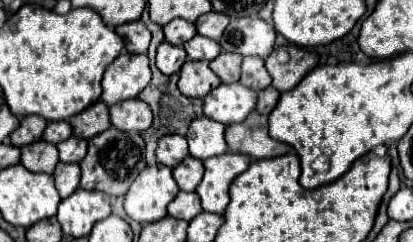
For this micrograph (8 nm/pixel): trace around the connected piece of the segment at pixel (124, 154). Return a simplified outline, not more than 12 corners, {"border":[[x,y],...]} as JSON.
{"border":[[142,135],[88,139],[80,187],[126,195],[144,167]]}

